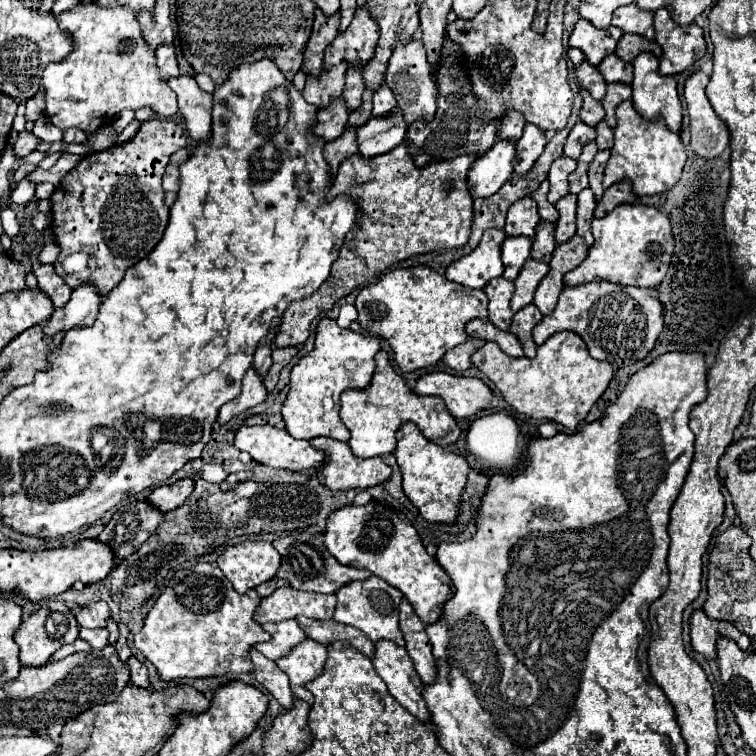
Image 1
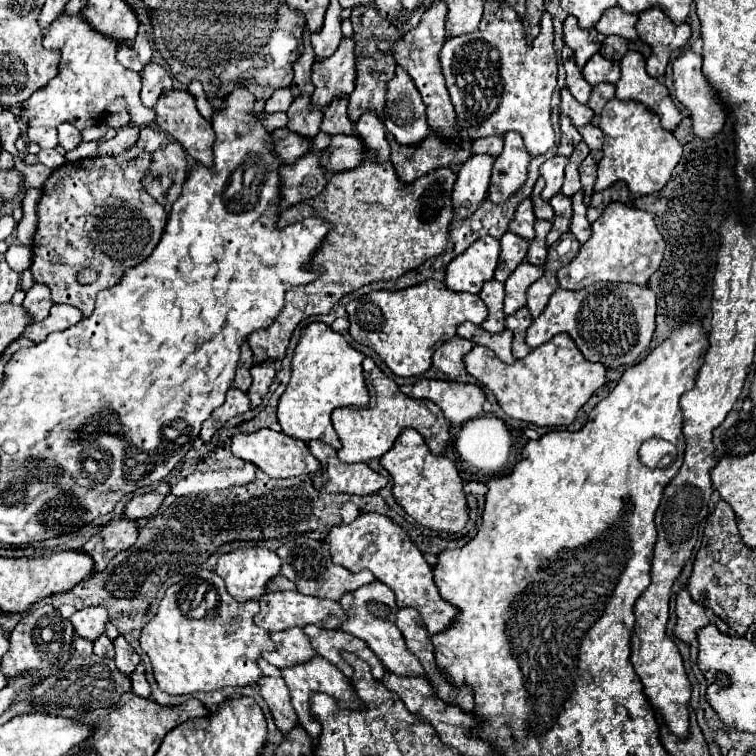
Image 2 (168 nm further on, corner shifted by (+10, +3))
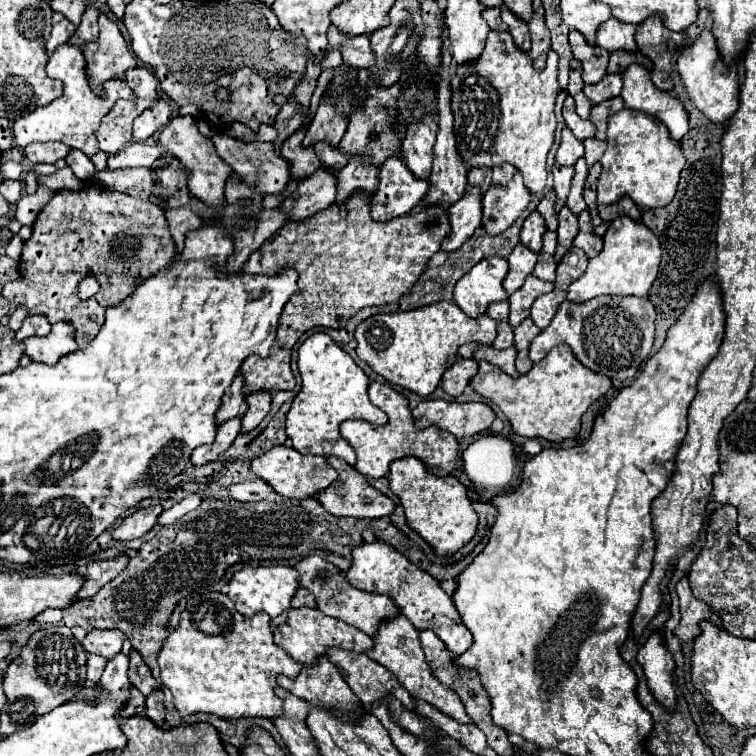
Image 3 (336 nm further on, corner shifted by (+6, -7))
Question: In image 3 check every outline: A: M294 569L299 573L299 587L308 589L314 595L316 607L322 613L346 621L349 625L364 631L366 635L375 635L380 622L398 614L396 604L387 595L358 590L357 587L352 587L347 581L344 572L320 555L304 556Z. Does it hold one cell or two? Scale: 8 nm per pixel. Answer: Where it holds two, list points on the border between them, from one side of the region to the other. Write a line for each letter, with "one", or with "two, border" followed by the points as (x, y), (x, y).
A: one

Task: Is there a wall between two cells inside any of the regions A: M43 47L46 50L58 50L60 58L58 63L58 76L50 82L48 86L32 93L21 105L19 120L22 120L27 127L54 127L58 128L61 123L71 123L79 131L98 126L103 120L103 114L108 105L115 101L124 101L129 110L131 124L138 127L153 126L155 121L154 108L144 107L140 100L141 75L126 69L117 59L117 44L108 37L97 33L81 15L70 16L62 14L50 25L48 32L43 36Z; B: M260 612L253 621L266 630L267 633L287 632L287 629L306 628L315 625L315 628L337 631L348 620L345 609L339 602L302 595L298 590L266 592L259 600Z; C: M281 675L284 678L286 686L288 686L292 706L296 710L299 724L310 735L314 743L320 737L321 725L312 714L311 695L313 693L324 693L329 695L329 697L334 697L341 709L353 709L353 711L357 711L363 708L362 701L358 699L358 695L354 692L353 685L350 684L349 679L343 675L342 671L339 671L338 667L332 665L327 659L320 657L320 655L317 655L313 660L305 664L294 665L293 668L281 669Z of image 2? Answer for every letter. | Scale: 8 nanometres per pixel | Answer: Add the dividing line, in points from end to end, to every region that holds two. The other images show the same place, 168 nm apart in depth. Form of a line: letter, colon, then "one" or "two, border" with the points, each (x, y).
A: one
B: one
C: one

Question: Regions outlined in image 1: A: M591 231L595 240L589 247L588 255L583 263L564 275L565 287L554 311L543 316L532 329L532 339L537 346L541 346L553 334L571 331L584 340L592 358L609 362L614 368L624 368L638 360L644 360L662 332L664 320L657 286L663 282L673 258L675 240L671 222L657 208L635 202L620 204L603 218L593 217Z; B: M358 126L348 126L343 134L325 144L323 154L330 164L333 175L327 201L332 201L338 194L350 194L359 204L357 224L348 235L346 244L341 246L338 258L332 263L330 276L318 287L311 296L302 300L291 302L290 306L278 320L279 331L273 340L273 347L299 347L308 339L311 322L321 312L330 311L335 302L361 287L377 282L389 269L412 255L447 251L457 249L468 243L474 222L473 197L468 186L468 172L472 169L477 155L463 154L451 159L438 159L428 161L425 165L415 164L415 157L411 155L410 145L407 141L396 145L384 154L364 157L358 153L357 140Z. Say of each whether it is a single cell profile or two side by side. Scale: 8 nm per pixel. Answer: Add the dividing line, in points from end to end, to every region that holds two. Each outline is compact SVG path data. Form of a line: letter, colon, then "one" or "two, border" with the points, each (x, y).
A: two, border (565, 286), (577, 285), (599, 278), (612, 283), (648, 286), (656, 289)
B: two, border (357, 153), (353, 152), (346, 157), (336, 168), (334, 175)

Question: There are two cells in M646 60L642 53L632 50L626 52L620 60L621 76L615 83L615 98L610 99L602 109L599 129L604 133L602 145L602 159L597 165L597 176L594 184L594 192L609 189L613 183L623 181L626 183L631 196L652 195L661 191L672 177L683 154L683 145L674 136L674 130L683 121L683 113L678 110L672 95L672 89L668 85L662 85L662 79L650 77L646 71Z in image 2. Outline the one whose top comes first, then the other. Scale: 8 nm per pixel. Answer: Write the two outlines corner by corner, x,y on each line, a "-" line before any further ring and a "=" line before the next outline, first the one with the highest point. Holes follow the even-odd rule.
639,51
626,52
619,62
621,76
615,83
615,98
643,103
660,116
663,127
674,131
683,121
683,113
676,107
669,85
666,89
662,79
648,75
646,60
=
610,99
602,109
599,129
604,133
602,159
597,165
594,192
609,189
613,183
626,183
631,196
652,195
661,191
672,177
683,154
683,145
674,132
661,124
653,109
634,100

